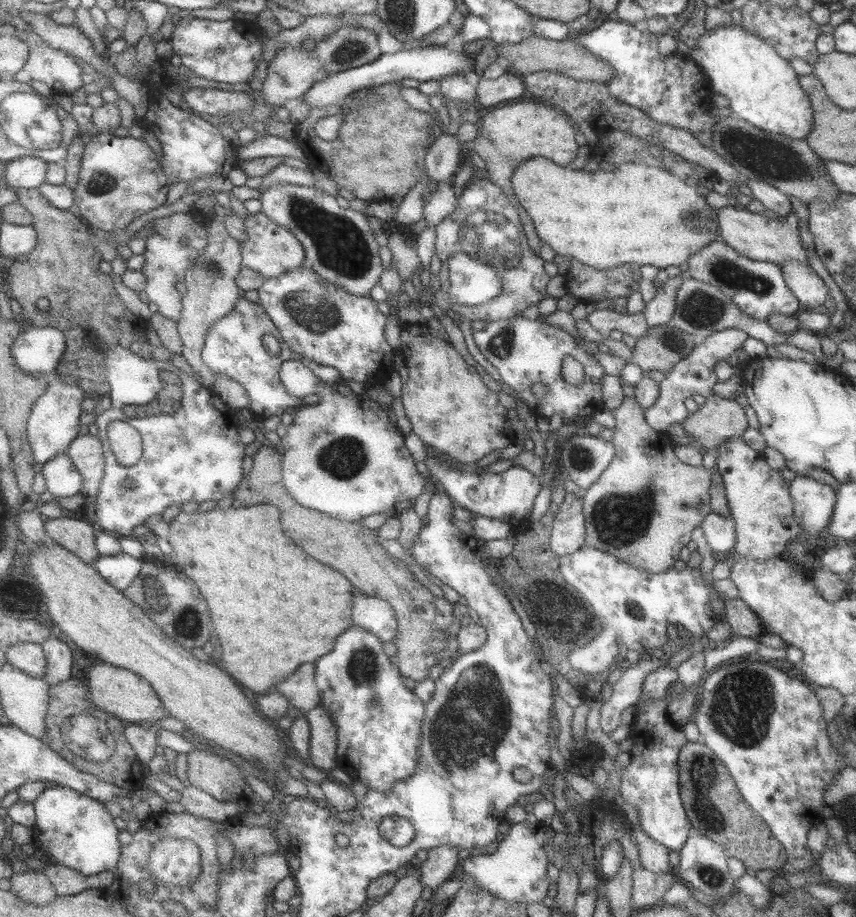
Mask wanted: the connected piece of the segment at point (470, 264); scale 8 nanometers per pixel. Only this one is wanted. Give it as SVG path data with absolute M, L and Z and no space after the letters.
M453 253L449 266L449 298L453 303L482 305L503 292L503 277L500 273L470 253Z

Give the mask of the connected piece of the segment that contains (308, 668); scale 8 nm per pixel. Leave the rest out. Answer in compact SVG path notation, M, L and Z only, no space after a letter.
M305 663L288 680L277 684L274 691L285 695L303 713L313 710L321 706L323 699L316 675L316 663Z

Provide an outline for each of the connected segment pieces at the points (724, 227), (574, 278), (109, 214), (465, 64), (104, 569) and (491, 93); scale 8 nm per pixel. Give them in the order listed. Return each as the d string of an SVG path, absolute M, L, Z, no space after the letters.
M730 204L717 209L716 221L719 240L751 260L773 262L777 266L783 266L787 260L808 264L807 249L803 247L801 237L799 237L798 218L795 218L793 214L779 220L757 214L755 206L744 210L736 210Z
M570 259L570 268L565 274L567 292L584 301L611 300L618 296L628 297L639 288L639 280L633 280L631 266L619 265L607 270L597 270Z
M111 132L93 135L86 144L81 178L74 190L76 204L83 218L95 231L114 232L123 236L137 217L167 202L169 176L161 157L143 138L114 136Z
M443 45L403 48L395 54L383 54L376 62L343 72L333 73L323 80L316 81L311 90L304 95L304 100L310 109L343 104L351 94L367 87L381 86L387 83L400 82L403 78L413 78L420 83L427 80L441 81L445 76L467 74L475 70L475 60L462 52L451 52Z
M123 552L113 556L100 555L97 570L113 586L126 591L141 574L143 565L141 559Z
M510 70L495 80L483 76L478 83L476 98L481 106L490 109L501 102L521 98L528 91L523 79Z

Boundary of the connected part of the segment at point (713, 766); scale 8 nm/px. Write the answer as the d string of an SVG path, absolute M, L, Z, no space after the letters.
M701 741L686 742L677 754L677 774L679 783L679 796L684 808L687 820L691 824L691 829L698 830L703 834L721 844L727 857L740 860L749 869L765 870L771 869L779 871L785 864L785 848L769 832L767 823L745 802L742 794L737 790L728 770L723 763L709 750Z

